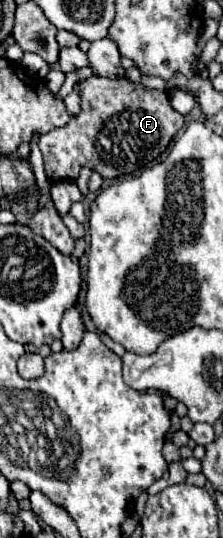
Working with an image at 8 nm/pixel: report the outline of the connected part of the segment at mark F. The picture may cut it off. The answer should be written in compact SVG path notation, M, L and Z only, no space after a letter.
M91 76L81 84L81 114L73 116L63 128L55 128L39 138L39 148L45 158L45 174L51 182L57 180L77 180L81 166L87 166L101 174L103 178L119 178L133 174L149 166L161 152L167 150L171 138L185 126L183 116L171 108L169 94L165 90L149 90L141 84L129 82L127 78L111 80Z

